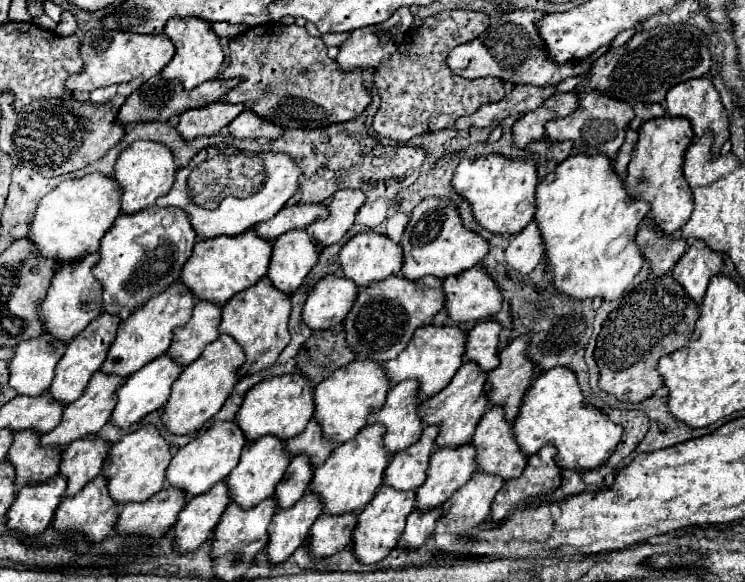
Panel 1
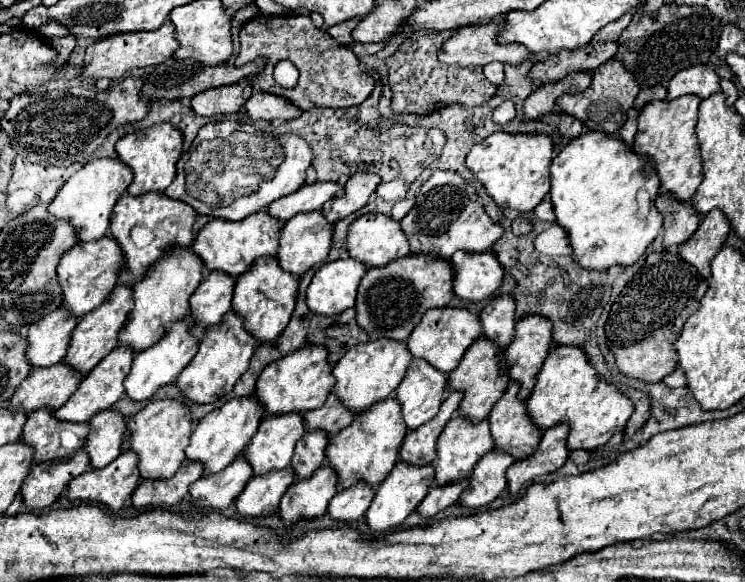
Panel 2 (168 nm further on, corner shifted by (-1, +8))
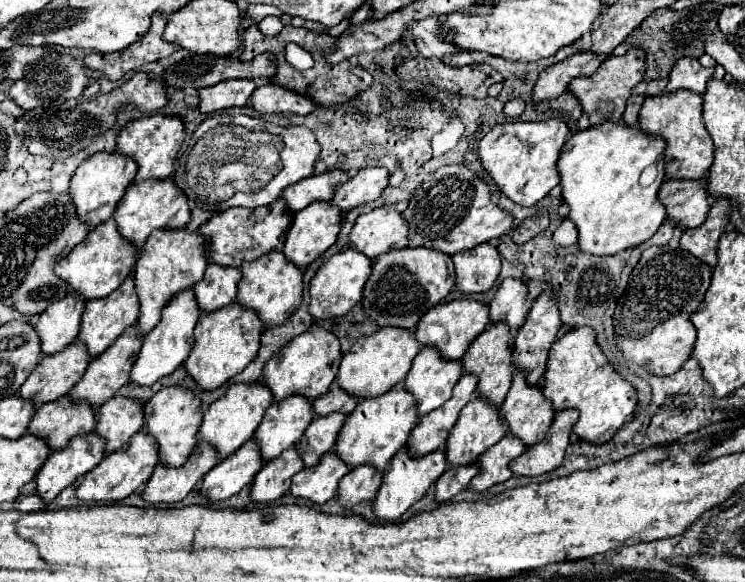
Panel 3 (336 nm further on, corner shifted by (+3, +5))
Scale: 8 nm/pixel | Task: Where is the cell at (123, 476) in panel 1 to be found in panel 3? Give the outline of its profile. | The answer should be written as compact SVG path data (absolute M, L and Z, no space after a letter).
M163 387L143 405L143 411L145 411L143 431L155 439L159 449L159 463L165 467L181 467L197 443L195 433L203 419L199 399L189 389Z

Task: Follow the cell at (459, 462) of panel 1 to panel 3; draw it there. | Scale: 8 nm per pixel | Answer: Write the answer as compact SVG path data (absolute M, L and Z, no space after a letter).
M475 397L469 405L463 407L457 423L453 425L453 429L449 431L447 443L445 443L445 455L447 455L447 463L453 467L465 467L471 465L479 459L479 455L483 455L489 447L493 447L495 443L499 443L499 439L505 435L505 423L501 423L499 413L495 407L491 407L489 403L485 403L483 399Z

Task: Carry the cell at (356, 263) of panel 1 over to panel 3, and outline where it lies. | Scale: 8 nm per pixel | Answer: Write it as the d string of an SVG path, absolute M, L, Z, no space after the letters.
M385 205L357 217L349 235L351 247L369 259L407 247L407 223L393 205Z

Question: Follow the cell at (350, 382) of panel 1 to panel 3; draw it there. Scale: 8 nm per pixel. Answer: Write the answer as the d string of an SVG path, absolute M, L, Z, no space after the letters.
M397 327L377 329L373 335L357 339L351 351L343 355L337 373L337 383L343 391L355 395L357 399L379 397L405 379L411 369L411 361L419 353L419 349L421 345L415 341L413 331L403 331Z

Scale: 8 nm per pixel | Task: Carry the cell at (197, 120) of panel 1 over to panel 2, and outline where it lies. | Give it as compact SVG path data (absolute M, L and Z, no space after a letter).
M247 82L231 84L225 88L213 88L199 92L191 100L191 108L199 116L215 116L215 114L233 114L243 108L249 100L253 88Z

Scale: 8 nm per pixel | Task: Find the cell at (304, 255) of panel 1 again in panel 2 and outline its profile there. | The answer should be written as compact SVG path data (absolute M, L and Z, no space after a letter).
M305 212L301 216L293 216L293 220L287 220L281 230L279 252L277 252L279 266L295 276L301 276L311 266L325 262L331 242L333 242L333 226L327 224L327 220L321 212Z

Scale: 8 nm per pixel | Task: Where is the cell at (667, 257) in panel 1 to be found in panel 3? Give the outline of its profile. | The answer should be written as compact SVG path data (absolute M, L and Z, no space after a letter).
M705 179L665 181L659 189L659 201L667 209L667 219L681 229L693 229L707 219L709 201Z

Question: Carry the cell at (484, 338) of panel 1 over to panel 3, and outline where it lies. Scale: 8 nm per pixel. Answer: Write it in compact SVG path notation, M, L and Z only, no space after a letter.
M507 277L493 301L489 303L489 317L491 323L507 323L511 331L517 331L525 317L529 313L529 301L527 301L527 285L519 279Z

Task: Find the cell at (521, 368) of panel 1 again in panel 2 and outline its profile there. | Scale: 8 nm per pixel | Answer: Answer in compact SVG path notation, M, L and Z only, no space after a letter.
M525 316L515 326L515 340L505 350L511 380L521 382L519 398L527 400L533 392L537 372L549 354L551 322L545 316Z

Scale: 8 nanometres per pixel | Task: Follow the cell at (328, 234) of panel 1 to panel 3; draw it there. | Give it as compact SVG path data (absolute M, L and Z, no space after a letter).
M365 167L355 177L351 177L345 185L337 187L331 205L341 211L351 211L359 205L379 199L381 191L387 187L389 173L381 167Z

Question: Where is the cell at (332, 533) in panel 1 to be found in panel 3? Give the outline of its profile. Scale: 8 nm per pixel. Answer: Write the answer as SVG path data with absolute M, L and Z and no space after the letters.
M361 465L351 469L339 481L339 503L345 509L351 509L359 503L373 501L379 491L381 479L383 479L383 473L373 469L371 465Z

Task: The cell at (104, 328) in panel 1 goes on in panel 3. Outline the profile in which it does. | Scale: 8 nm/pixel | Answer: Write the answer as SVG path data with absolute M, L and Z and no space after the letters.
M127 277L119 285L119 289L115 289L111 295L85 303L85 311L83 311L83 319L81 319L81 331L79 331L77 339L79 339L79 343L83 343L87 347L89 355L95 359L103 351L107 351L111 347L111 343L115 343L115 339L119 335L123 335L123 331L127 327L137 323L137 315L139 315L139 303L137 303L133 277Z

